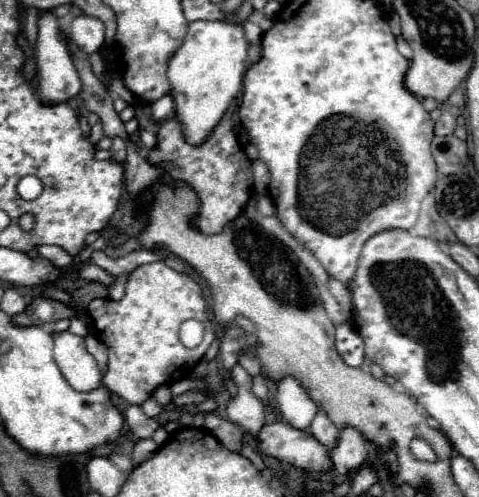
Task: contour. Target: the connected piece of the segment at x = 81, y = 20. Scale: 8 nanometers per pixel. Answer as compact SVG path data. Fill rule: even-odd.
M76 16L70 30L70 40L84 52L98 52L104 44L104 24L92 16Z

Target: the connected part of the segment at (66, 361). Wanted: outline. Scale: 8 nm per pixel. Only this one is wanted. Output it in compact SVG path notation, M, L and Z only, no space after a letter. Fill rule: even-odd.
M70 332L54 334L54 360L74 390L90 392L102 386L100 366L88 354L82 336Z

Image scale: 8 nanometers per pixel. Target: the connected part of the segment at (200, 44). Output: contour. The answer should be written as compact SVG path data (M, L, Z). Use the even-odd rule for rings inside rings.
M230 18L190 22L184 44L176 50L168 64L168 80L172 84L170 94L176 106L174 110L190 144L204 142L224 116L230 102L240 94L246 72L246 52L248 40L240 22Z

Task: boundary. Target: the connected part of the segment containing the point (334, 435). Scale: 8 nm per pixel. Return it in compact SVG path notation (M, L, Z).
M318 410L308 432L320 442L324 444L326 448L332 448L336 446L336 440L338 440L338 428L332 424L332 420L328 420L328 414L324 410Z

